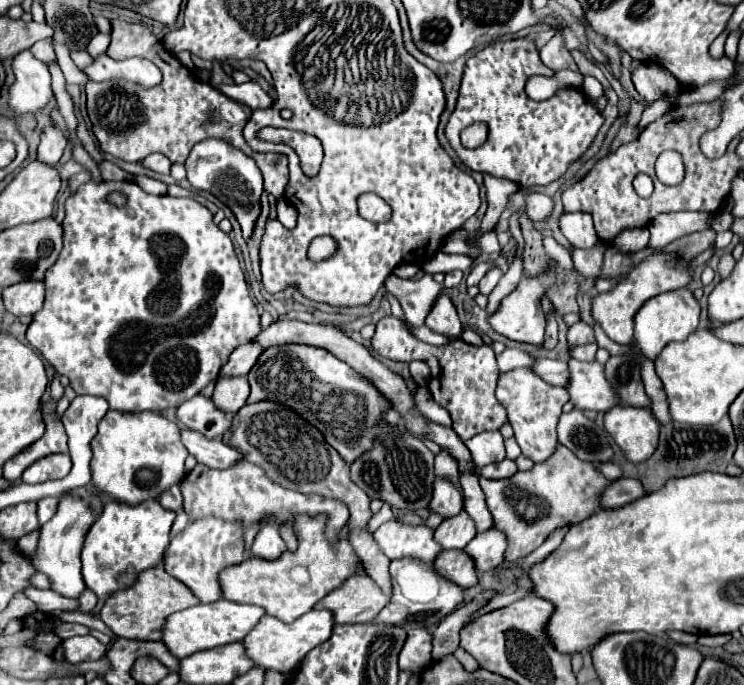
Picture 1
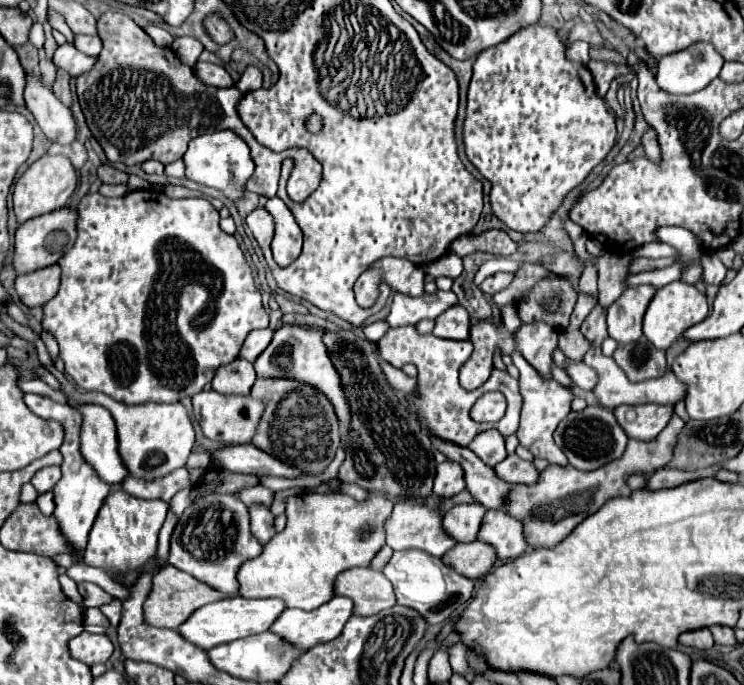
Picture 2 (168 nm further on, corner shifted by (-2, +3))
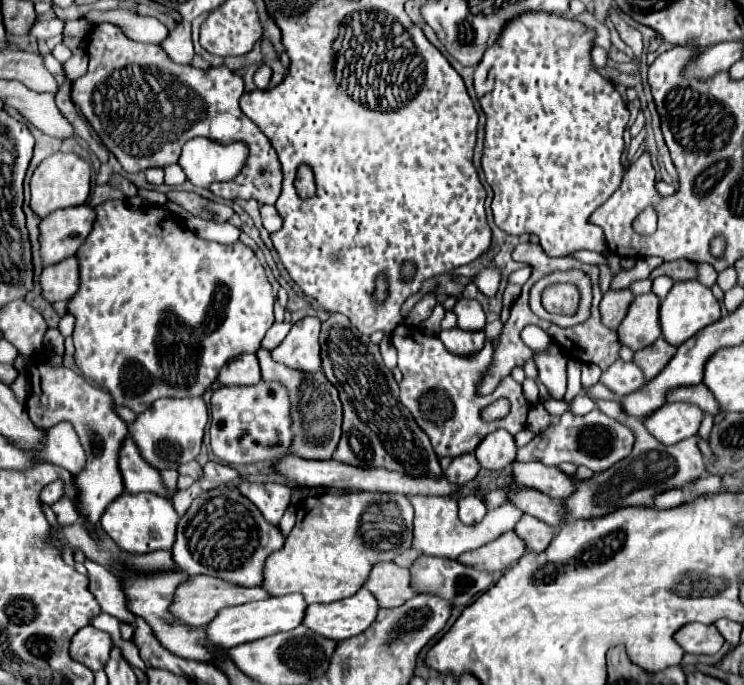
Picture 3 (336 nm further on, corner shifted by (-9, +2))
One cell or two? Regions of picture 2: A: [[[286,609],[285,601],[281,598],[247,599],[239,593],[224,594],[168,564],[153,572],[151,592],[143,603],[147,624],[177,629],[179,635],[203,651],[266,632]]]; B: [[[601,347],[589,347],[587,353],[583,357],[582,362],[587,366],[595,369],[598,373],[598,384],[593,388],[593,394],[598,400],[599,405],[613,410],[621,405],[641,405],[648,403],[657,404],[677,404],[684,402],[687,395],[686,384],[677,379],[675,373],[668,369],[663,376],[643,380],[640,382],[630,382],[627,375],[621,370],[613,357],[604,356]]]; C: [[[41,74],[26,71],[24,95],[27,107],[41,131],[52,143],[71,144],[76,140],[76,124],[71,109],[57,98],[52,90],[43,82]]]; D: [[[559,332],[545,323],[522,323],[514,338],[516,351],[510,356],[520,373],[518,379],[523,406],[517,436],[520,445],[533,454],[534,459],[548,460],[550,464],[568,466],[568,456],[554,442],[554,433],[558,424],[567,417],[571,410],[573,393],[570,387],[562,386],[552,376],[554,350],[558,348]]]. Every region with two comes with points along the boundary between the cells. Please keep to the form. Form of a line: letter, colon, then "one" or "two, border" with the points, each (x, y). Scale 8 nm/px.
A: two, border (239, 595), (224, 597), (217, 601), (206, 603), (196, 609), (176, 628)
B: one
C: one
D: two, border (516, 351), (544, 379), (552, 379)

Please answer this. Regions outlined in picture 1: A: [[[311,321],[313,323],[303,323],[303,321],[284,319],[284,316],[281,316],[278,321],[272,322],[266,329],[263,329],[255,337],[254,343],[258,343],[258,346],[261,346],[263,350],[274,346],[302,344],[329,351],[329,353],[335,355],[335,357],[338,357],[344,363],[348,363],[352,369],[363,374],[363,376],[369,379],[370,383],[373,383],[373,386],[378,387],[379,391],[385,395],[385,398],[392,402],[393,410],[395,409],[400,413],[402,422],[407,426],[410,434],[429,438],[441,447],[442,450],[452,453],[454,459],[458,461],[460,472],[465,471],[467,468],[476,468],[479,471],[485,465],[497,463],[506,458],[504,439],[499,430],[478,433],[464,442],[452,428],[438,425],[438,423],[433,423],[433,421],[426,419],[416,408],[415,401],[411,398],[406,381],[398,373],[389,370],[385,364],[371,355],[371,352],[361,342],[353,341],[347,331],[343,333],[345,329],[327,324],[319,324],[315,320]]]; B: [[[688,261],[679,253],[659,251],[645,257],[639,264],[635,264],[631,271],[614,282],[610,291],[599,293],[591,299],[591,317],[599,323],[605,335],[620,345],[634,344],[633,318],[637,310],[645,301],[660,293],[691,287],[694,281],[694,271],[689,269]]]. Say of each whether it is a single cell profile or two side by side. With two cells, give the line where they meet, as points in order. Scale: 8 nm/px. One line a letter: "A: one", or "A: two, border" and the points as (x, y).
A: two, border (465, 442), (464, 444), (475, 467)
B: one

